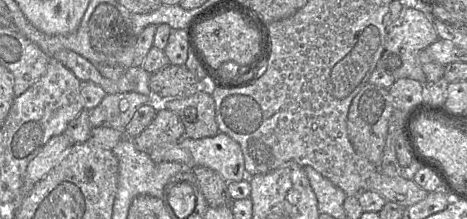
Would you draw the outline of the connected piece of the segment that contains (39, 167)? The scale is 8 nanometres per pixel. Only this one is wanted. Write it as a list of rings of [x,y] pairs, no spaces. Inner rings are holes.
[[[66,134],[53,136],[29,163],[26,170],[26,183],[37,183],[42,180],[72,145]]]

